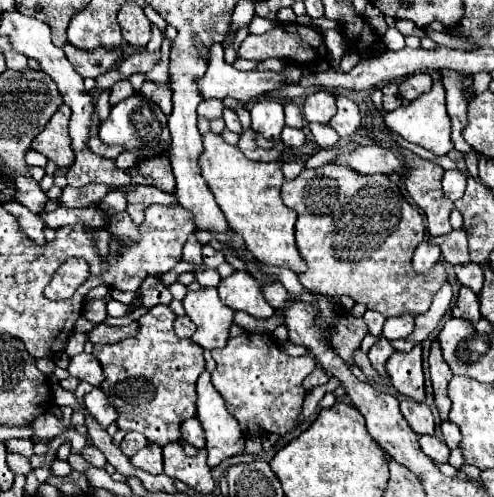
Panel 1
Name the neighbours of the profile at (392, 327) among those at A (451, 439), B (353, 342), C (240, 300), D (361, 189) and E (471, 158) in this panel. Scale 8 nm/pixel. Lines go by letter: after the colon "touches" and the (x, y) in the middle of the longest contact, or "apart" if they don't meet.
A: apart
B: apart
C: apart
D: touches (401, 315)
E: apart

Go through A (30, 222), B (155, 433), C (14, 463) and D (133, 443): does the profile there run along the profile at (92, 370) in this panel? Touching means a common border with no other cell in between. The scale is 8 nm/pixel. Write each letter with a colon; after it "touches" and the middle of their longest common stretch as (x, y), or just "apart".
A: apart
B: touches (100, 367)
C: apart
D: apart

